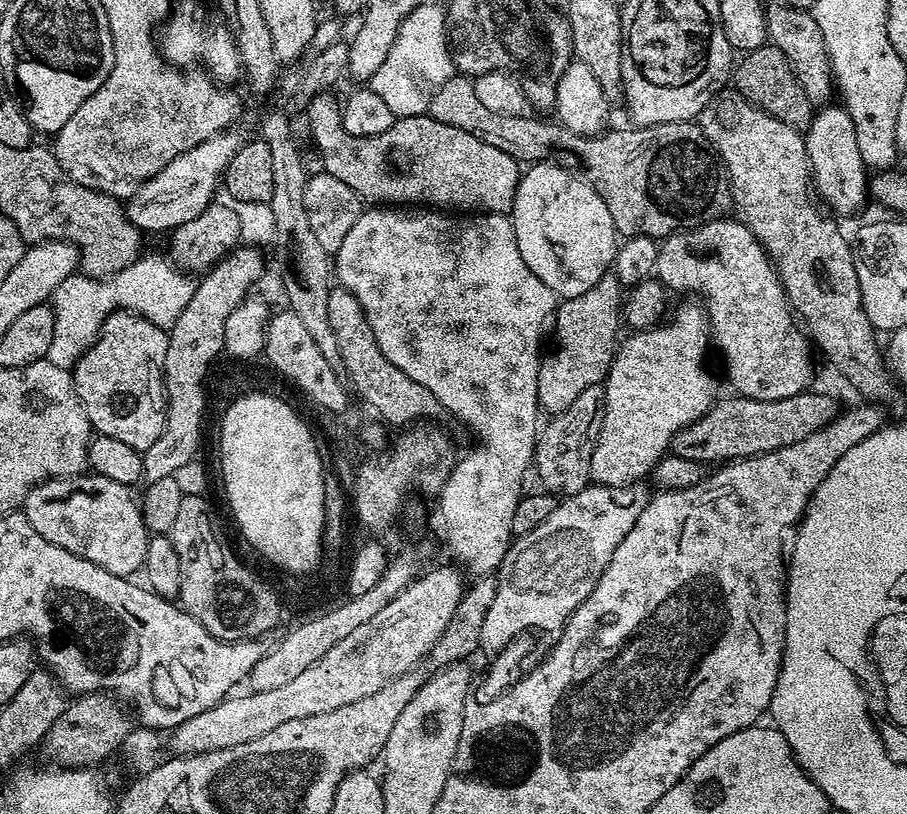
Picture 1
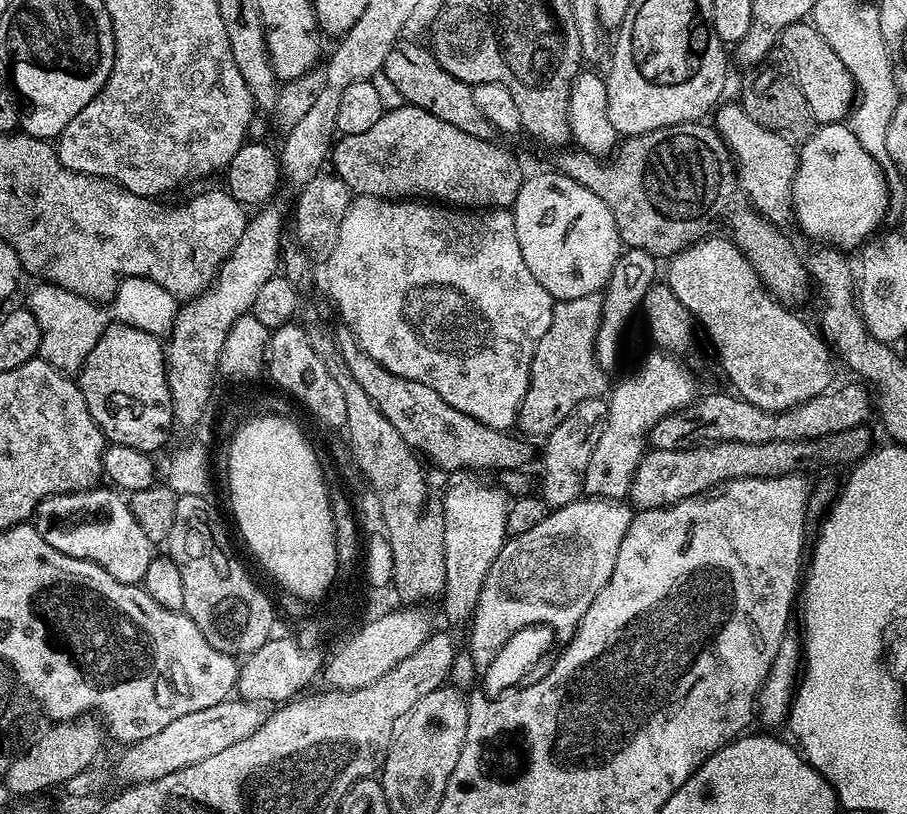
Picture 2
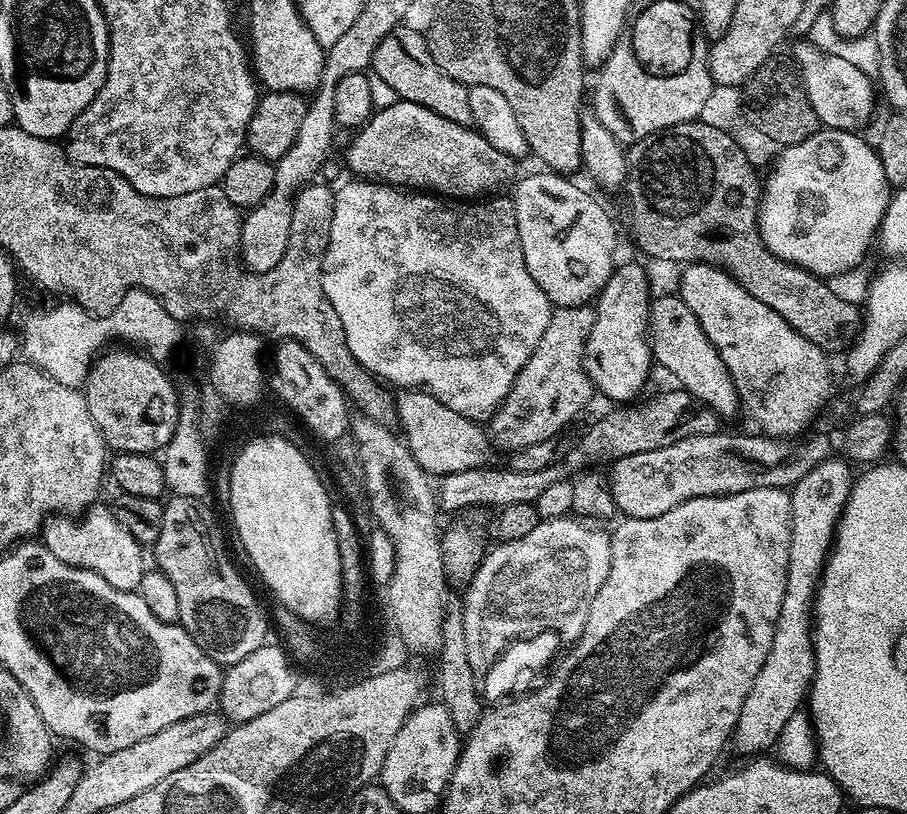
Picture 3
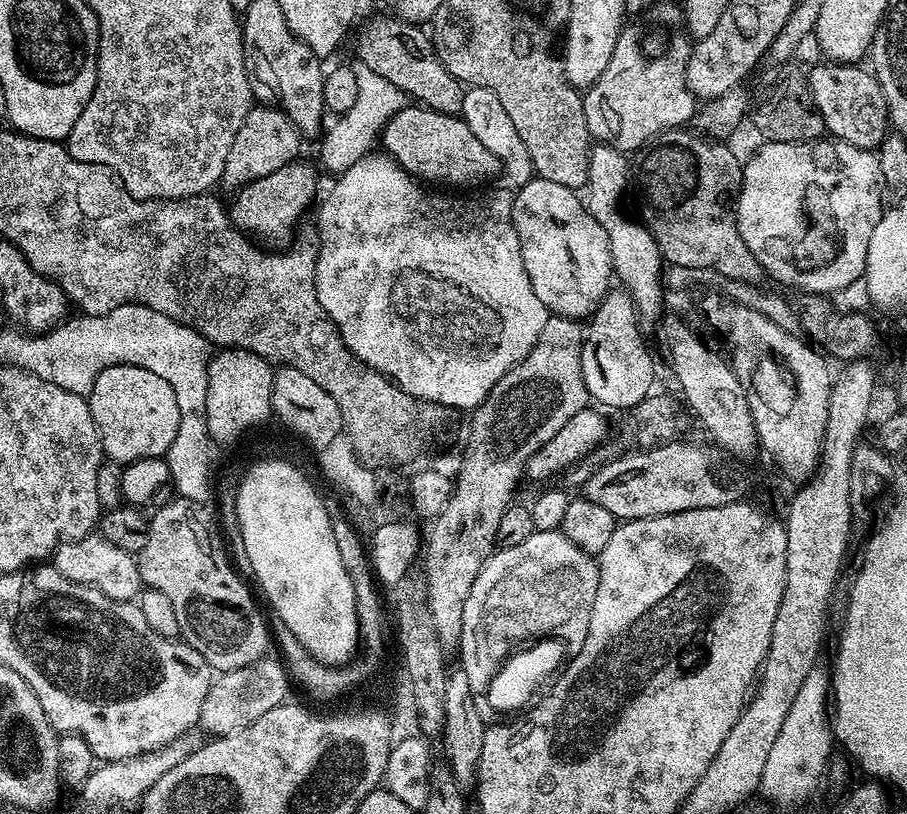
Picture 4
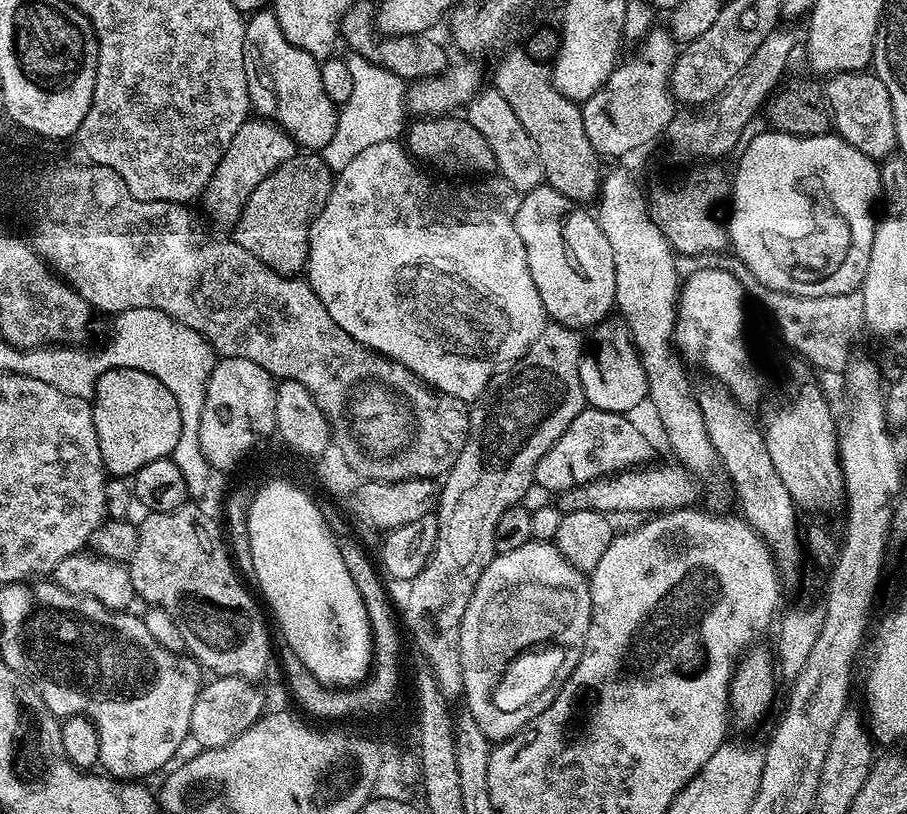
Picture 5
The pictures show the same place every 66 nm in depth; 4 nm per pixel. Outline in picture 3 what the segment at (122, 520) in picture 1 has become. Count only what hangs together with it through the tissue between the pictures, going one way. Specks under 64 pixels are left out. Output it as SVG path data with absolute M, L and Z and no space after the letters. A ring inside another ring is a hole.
M97 502L85 508L80 515L53 514L42 525L42 542L54 554L54 558L62 558L70 566L78 566L90 570L94 574L104 576L110 586L118 590L134 592L139 589L142 574L146 571L144 564L145 545L139 544L127 530L116 522L111 507L103 508Z

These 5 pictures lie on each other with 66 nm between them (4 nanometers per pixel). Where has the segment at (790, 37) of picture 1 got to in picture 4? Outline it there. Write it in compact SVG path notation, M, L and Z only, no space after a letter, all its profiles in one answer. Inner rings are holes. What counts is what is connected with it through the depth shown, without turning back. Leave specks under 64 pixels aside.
M824 62L821 68L813 67L813 72L807 73L808 88L812 91L816 108L822 114L825 129L833 137L859 148L876 150L889 135L890 113L884 91L875 75L867 67L860 67L864 66L859 63Z

